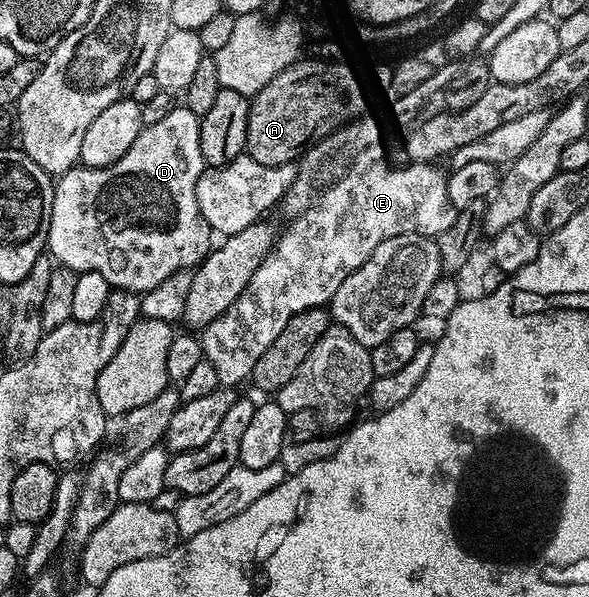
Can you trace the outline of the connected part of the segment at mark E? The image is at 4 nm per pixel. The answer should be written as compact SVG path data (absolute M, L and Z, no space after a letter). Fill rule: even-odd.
M363 115L357 119L347 120L339 129L331 131L327 137L319 136L301 154L300 160L296 165L294 181L290 184L284 196L284 206L294 218L290 221L290 226L286 230L277 234L274 246L270 254L260 263L260 267L256 267L256 275L252 275L252 279L248 283L248 287L244 287L244 291L240 295L240 299L236 299L236 303L232 303L232 307L228 307L228 311L224 311L224 315L220 315L214 321L213 328L219 329L222 333L230 333L231 341L226 341L222 345L222 349L226 353L230 353L230 365L236 369L251 368L252 362L260 359L260 355L264 355L264 351L268 351L268 347L272 347L272 339L276 339L276 335L280 335L280 331L284 331L284 327L288 327L288 323L296 315L300 315L300 311L308 311L309 309L321 309L329 306L330 301L336 295L336 291L340 291L340 283L344 283L344 279L348 279L348 275L352 275L352 271L356 271L367 259L372 255L372 251L376 251L376 247L380 247L380 243L384 243L384 239L392 239L396 235L404 235L405 233L419 233L425 237L439 238L444 231L453 229L459 224L460 213L459 206L454 205L450 198L450 187L448 184L447 174L442 174L437 169L438 165L434 163L405 163L399 169L389 169L386 166L386 145L382 142L382 129L378 126L378 121L369 115Z

